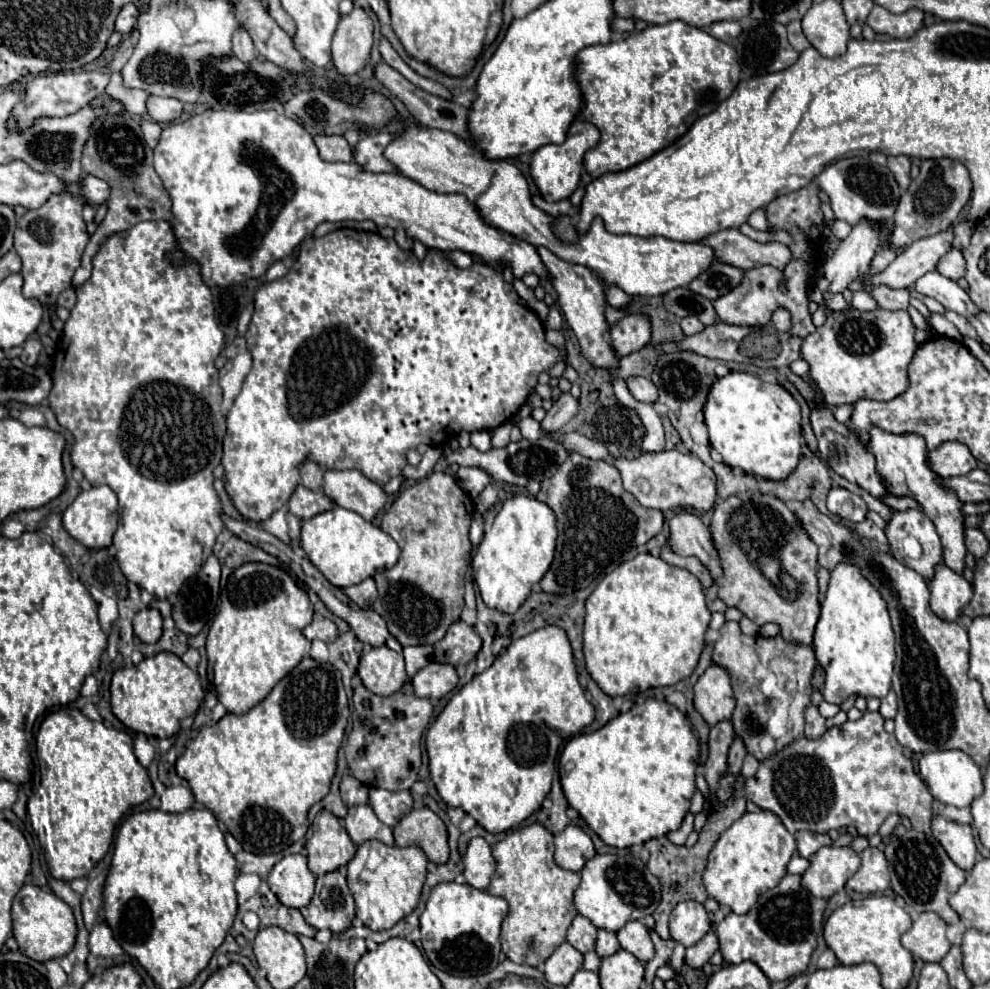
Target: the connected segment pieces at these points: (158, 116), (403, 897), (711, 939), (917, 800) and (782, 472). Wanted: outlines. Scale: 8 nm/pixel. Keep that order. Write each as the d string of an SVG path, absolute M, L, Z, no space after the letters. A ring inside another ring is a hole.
M147 97L147 115L157 123L173 123L183 113L183 103L179 99L169 97Z
M377 839L357 845L355 857L347 863L347 885L355 899L357 917L373 931L391 929L399 919L413 913L419 903L427 875L427 857L419 847L389 847ZM369 855L381 855L379 863L369 867Z
M709 931L701 941L697 941L695 945L687 947L687 955L685 955L685 961L689 967L695 967L695 969L701 969L709 959L711 955L719 949L719 939L713 931Z
M865 711L865 715L859 721L845 721L839 727L827 729L821 739L797 739L773 757L761 761L759 771L755 773L755 777L745 781L739 795L747 801L753 801L757 807L769 809L775 815L779 815L783 825L791 833L799 829L827 833L831 829L855 827L859 835L869 837L877 833L881 823L891 813L905 815L911 821L913 829L931 833L933 795L927 791L925 783L915 773L911 759L903 755L903 747L899 745L895 735L889 735L883 729L883 717L879 713L869 711Z
M731 371L713 383L703 411L711 447L727 465L771 481L787 479L797 467L801 455L801 409L779 383L765 383L755 375Z

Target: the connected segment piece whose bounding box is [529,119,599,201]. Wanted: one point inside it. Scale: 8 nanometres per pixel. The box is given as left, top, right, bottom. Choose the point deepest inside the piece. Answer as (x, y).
(556, 169)

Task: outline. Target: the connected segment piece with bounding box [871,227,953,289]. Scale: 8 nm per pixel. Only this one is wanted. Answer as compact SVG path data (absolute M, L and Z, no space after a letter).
M953 227L937 235L915 241L879 275L871 277L873 285L889 285L891 289L911 287L915 279L923 277L927 271L935 271L939 259L953 249Z

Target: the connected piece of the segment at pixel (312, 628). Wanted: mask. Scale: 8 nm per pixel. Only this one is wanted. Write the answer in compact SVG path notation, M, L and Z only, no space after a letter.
M315 605L313 606L314 606L313 623L311 623L311 625L307 626L304 629L303 634L309 640L312 640L315 638L315 639L321 639L321 641L327 641L325 636L328 635L330 636L328 640L335 641L339 633L335 633L336 635L334 635L335 636L334 637L333 629L334 628L337 629L337 625L335 625L335 623L333 623L331 619L327 619L327 617L323 617L323 615L319 615L319 613L315 611Z

